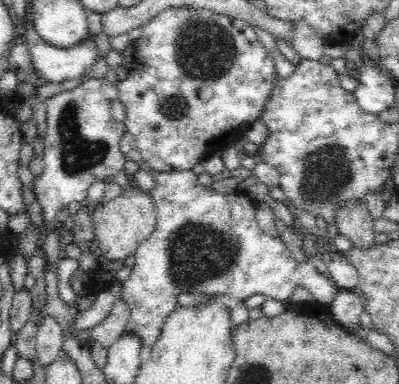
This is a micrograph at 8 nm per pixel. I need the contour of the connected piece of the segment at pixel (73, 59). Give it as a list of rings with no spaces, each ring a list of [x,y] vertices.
[[[26,19],[26,21],[23,22],[25,28],[23,35],[26,35],[26,46],[30,51],[34,70],[36,70],[36,74],[38,74],[38,78],[42,78],[42,80],[44,80],[44,83],[64,83],[64,81],[72,81],[72,79],[76,79],[76,77],[82,76],[84,71],[88,71],[88,69],[95,65],[99,58],[104,57],[99,56],[95,39],[83,40],[80,44],[70,48],[58,48],[42,41],[42,39],[39,38],[39,35],[35,32],[34,27],[30,21]]]

